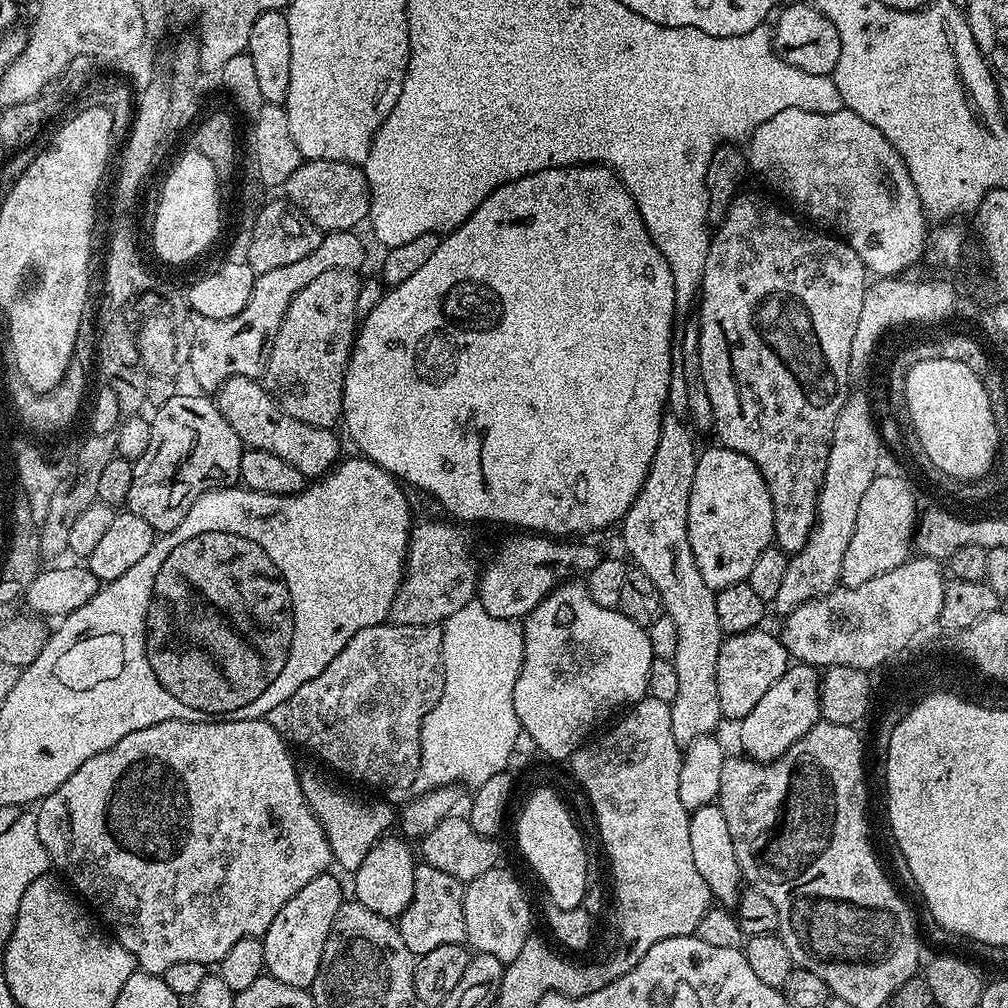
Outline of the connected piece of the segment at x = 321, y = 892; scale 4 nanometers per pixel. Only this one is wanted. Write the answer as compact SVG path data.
M326 871L306 882L306 886L302 886L302 890L298 890L298 894L294 894L294 898L290 898L282 910L278 910L274 922L270 922L264 932L262 939L267 975L278 982L286 982L286 986L311 989L314 978L318 978L318 966L326 950L326 938L330 938L340 905L346 900L339 878L332 875L331 871Z

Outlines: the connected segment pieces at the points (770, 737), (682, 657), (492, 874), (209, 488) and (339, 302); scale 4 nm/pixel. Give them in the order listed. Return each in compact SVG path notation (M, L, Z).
M793 663L782 674L782 678L778 678L778 682L766 690L758 706L754 706L754 710L739 721L743 755L761 762L777 760L820 719L820 676L817 669L811 664Z
M665 415L646 482L620 522L622 540L633 565L654 582L664 615L674 621L678 633L678 646L671 660L674 670L678 670L678 698L671 703L670 726L674 726L674 738L681 746L694 742L694 738L713 735L722 724L716 677L722 633L718 626L716 592L706 586L698 571L688 536L690 486L698 455L691 435L691 429L681 417Z
M504 866L486 870L482 878L467 881L462 914L466 914L467 943L476 952L494 954L494 958L505 962L518 958L522 946L526 946L533 935L532 908L528 905L528 896Z
M196 395L200 396L171 396L162 407L155 409L151 417L150 446L146 446L146 454L142 454L142 458L135 460L132 466L134 482L130 482L127 511L150 522L157 534L174 530L178 522L186 518L190 506L194 506L194 502L202 498L202 494L213 492L215 488L230 488L240 484L240 467L246 445L240 441L238 434L234 434L230 422L222 418L215 403L207 395Z
M331 268L326 274L318 274L310 286L294 294L294 302L286 310L278 326L278 334L272 343L268 355L268 365L262 373L262 383L268 393L276 399L276 405L290 418L306 422L310 426L335 429L341 423L344 414L344 375L348 369L348 357L352 355L354 337L358 331L355 318L358 292L361 288L361 277L356 272L343 268Z

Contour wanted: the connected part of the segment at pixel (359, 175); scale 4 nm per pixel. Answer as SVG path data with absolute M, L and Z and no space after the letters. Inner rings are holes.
M304 160L290 174L290 178L282 186L282 192L285 192L287 203L291 204L297 212L311 222L321 233L329 232L347 232L349 230L359 229L359 224L369 219L368 211L372 205L372 195L368 189L368 180L364 176L363 167L338 162L337 160Z

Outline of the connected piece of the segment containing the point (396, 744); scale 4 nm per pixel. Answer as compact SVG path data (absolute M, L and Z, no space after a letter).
M385 622L375 624L366 630L358 630L346 646L318 674L318 678L310 678L288 700L286 711L288 711L288 728L292 731L291 739L301 744L304 748L309 748L316 756L321 756L330 767L336 772L341 772L344 776L349 776L352 780L357 780L360 784L369 784L372 788L409 788L416 782L416 775L420 769L420 727L424 721L424 716L438 702L438 698L444 689L444 667L442 666L442 627L439 624L423 624L422 626L410 626L409 624L393 624Z

